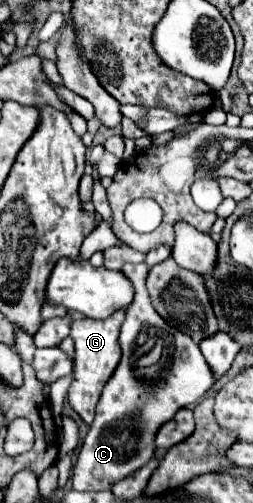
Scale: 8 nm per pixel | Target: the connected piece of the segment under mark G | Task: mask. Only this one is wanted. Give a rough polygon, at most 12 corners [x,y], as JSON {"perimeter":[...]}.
{"perimeter":[[125,312],[73,320],[69,404],[87,426],[121,360]]}

